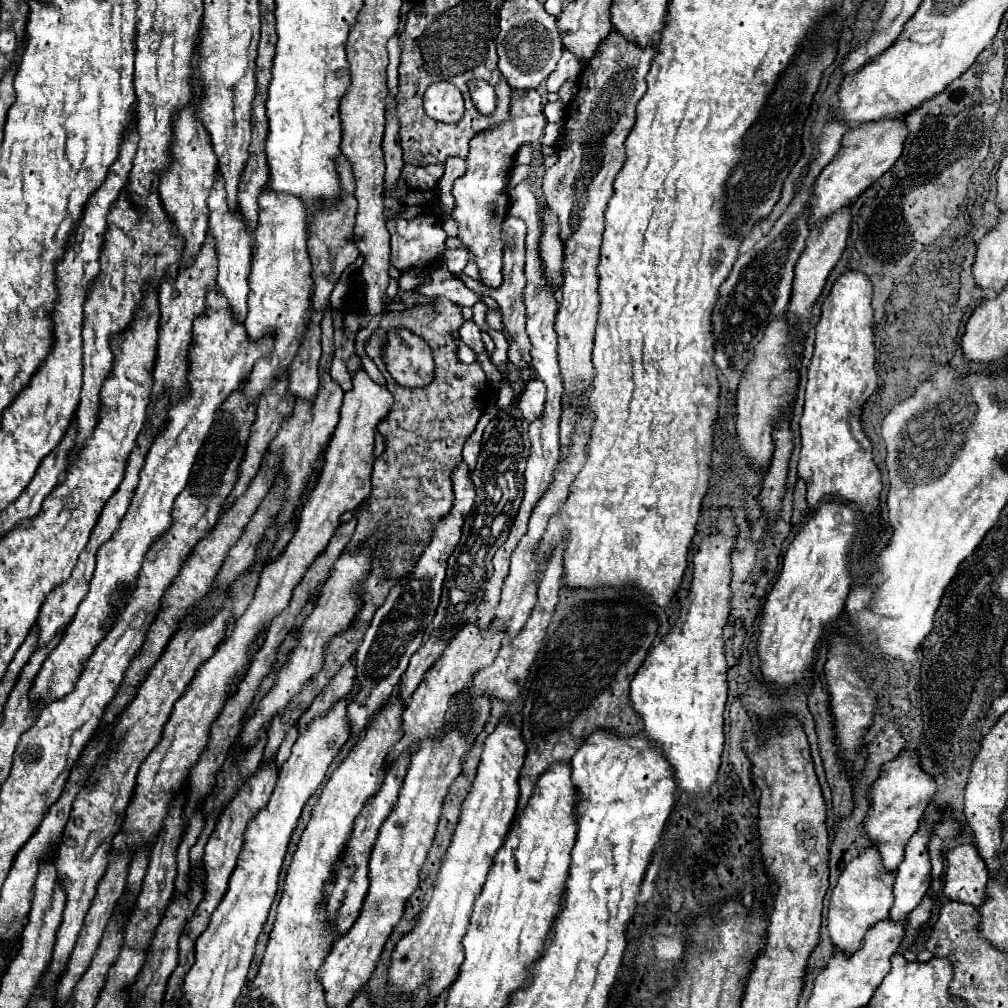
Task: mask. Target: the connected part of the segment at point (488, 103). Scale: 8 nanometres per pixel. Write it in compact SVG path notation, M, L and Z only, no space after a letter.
M470 80L468 88L470 88L470 96L476 110L480 110L482 114L492 114L496 110L494 86L490 86L486 80Z

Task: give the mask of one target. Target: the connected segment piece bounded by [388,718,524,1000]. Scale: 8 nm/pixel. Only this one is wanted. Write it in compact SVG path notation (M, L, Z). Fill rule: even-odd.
M502 718L496 730L486 738L484 752L478 764L476 780L462 804L460 822L454 830L452 842L440 864L434 892L422 910L416 926L400 938L392 952L392 966L388 970L390 992L414 994L432 974L432 1000L448 988L464 962L462 938L470 926L474 902L482 892L486 876L494 864L496 852L502 848L512 826L518 804L518 774L524 762L524 740L508 718Z

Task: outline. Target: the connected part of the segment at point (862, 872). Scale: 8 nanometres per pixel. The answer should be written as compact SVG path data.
M866 848L844 868L828 906L828 932L836 954L852 956L860 948L864 934L876 922L888 918L888 912L894 904L892 880L892 872L880 872L880 858L876 856L876 852L872 852L872 848Z

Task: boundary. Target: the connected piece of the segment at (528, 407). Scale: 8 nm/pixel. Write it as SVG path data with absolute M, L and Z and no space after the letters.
M532 378L526 382L524 394L516 402L516 408L522 412L526 422L534 422L540 418L544 410L544 400L546 400L546 386L540 380Z

